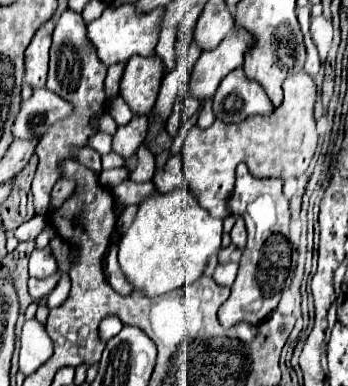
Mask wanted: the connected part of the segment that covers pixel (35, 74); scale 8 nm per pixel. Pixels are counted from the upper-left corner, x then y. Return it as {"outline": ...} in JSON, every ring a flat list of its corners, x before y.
{"outline":[[49,19,45,21,33,41,29,43,27,51,25,51,25,65,27,65,27,73,25,73,25,81,29,87,37,89,37,87,45,87,47,81,47,63,49,63,49,47,51,47,51,33,55,29,55,21]]}

